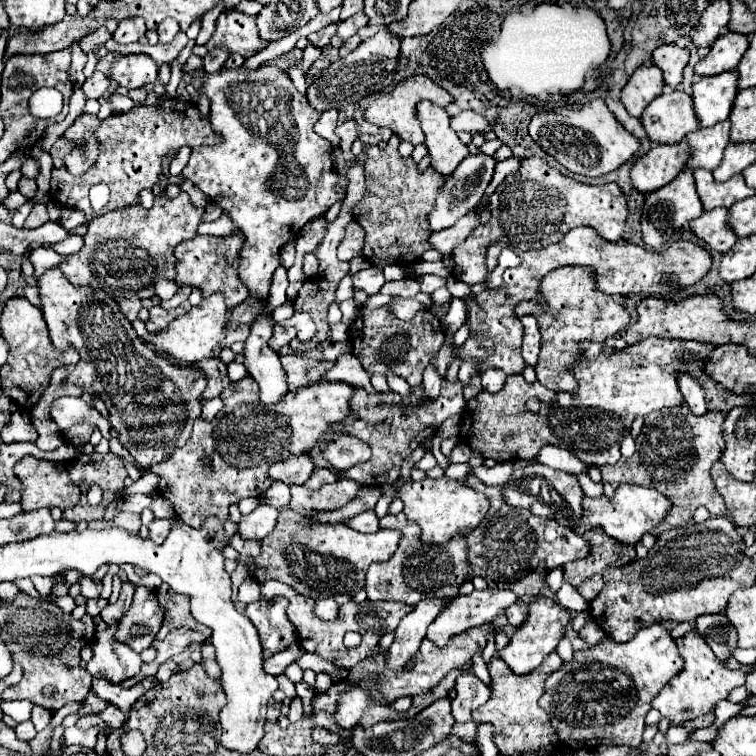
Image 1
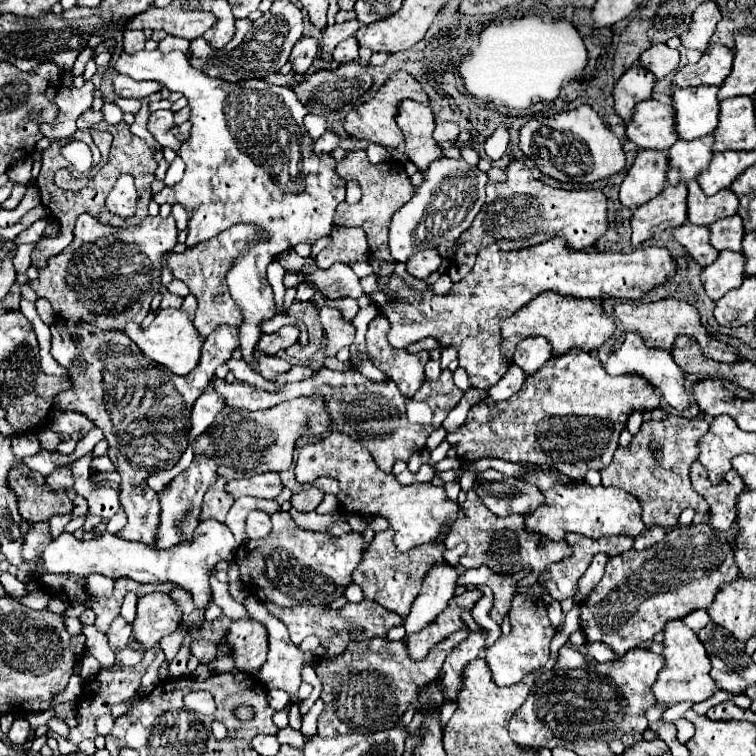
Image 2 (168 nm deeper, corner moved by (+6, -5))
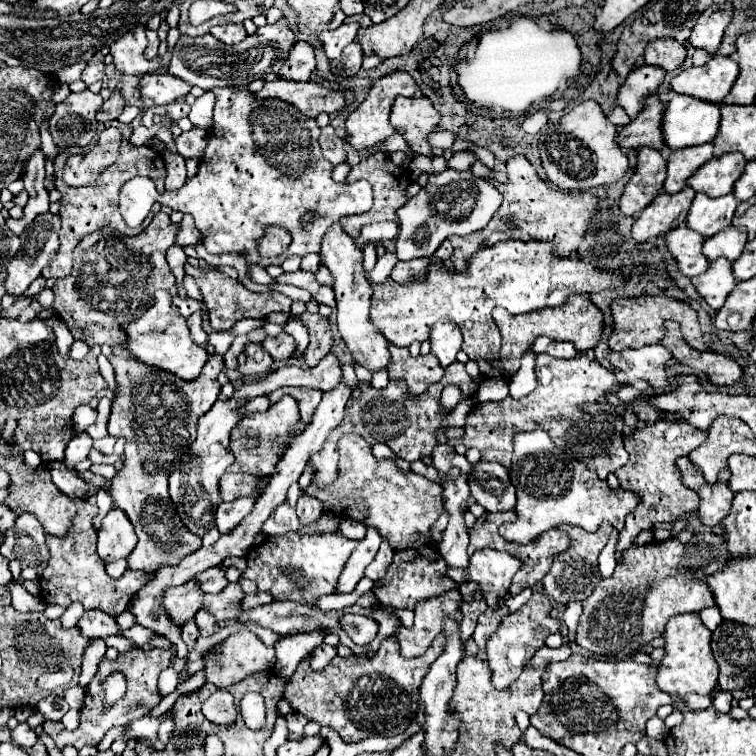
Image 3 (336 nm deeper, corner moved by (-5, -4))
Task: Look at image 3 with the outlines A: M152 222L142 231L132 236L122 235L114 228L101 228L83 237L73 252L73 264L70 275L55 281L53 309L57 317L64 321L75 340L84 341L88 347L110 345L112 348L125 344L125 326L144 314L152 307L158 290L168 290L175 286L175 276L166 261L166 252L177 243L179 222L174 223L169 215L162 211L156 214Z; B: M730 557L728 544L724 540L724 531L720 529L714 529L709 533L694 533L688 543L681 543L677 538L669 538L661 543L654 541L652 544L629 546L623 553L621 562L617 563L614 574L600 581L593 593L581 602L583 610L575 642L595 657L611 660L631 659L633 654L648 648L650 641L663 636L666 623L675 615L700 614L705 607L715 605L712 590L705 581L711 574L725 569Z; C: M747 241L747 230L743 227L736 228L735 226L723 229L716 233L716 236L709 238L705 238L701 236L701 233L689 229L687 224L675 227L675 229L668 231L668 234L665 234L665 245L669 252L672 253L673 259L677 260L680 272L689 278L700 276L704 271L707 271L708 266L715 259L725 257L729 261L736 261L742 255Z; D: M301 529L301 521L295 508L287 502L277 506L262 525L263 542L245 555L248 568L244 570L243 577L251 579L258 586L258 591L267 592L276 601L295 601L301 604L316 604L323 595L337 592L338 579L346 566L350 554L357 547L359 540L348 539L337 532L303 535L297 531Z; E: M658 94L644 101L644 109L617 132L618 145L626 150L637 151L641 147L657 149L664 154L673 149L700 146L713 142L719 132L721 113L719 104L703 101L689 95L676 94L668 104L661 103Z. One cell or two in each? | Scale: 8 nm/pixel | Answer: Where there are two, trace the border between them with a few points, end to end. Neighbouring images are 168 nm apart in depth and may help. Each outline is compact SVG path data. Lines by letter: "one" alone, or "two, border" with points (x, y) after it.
A: one
B: one
C: two, border (706, 238), (701, 252), (711, 261)
D: two, border (296, 532), (288, 531), (283, 534), (264, 537)
E: two, border (665, 105), (661, 123), (663, 139), (669, 150)

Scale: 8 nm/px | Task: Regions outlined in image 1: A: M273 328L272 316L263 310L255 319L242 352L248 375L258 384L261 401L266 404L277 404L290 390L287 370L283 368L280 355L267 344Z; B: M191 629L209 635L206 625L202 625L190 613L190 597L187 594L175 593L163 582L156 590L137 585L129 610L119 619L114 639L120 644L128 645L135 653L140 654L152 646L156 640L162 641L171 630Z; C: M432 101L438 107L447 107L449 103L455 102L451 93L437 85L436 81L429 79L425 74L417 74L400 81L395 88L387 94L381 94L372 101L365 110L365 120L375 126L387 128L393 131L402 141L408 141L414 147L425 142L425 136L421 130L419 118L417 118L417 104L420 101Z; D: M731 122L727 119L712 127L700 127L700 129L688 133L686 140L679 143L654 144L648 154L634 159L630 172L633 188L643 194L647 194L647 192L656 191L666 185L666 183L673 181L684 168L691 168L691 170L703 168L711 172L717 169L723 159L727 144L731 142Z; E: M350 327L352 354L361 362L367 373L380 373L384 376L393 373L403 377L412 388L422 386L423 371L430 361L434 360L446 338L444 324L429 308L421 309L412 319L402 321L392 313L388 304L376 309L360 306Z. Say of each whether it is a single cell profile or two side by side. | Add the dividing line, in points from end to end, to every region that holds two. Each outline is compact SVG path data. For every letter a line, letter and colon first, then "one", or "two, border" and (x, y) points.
A: one
B: two, border (155, 590), (156, 600), (163, 609), (163, 618), (156, 632), (156, 639)
C: one
D: two, border (686, 140), (689, 148), (686, 167)
E: one

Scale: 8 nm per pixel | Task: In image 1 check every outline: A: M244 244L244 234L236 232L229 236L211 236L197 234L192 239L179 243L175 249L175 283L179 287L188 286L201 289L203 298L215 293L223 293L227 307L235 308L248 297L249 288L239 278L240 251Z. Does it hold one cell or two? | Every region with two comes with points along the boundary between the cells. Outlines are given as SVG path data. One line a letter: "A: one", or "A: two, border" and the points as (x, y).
A: one

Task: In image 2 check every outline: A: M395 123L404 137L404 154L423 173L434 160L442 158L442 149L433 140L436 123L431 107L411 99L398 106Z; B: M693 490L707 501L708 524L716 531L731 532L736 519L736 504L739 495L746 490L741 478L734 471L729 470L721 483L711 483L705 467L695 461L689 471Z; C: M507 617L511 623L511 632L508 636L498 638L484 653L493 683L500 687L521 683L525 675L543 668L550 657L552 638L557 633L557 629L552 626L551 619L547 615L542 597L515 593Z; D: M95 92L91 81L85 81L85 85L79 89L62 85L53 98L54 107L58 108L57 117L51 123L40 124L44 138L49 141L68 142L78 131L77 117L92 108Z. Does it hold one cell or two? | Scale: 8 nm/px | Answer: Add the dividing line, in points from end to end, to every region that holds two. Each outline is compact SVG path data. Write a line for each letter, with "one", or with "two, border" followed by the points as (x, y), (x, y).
A: one
B: one
C: one
D: one

